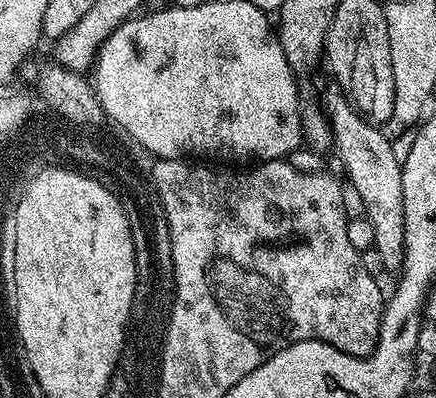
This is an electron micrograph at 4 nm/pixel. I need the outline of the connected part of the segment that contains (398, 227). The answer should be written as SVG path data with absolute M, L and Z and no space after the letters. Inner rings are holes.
M330 85L319 100L325 120L333 134L332 150L337 150L345 166L344 178L359 192L365 210L363 218L371 221L375 232L372 248L380 252L386 272L397 273L403 267L405 256L405 222L403 221L402 160L395 157L393 139L380 126L368 123L353 107L352 101L336 85ZM383 131L383 132L381 132Z

